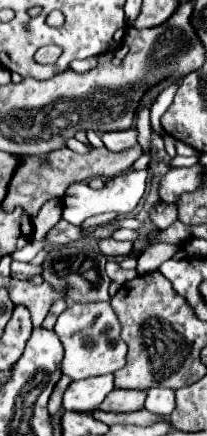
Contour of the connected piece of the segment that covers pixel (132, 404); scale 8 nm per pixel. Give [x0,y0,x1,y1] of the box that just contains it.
[101,390,147,412]

